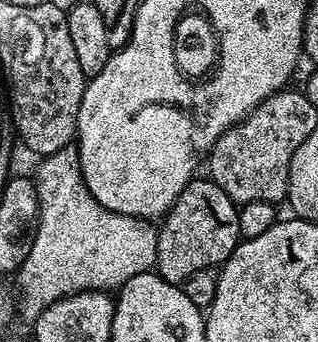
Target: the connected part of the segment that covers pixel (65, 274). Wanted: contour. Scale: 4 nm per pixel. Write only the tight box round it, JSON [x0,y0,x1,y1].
[16,147,158,323]

